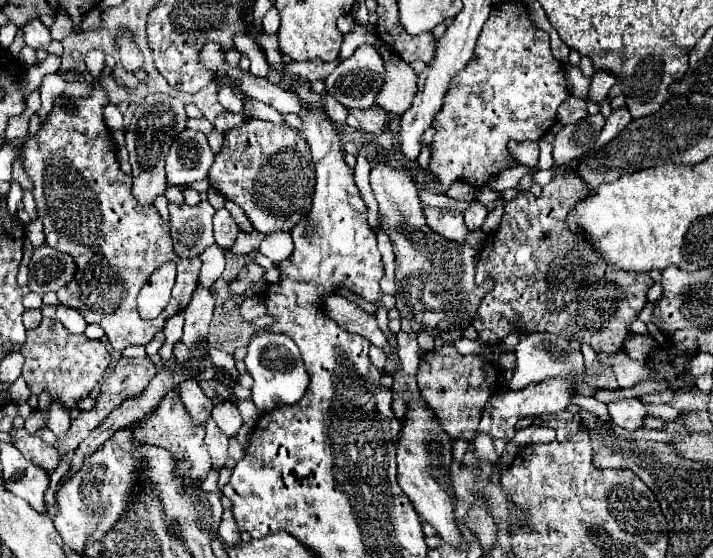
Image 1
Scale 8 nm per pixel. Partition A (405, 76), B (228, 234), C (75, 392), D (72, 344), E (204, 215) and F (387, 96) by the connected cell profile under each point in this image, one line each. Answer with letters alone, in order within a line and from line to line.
A F
B
C D
E

